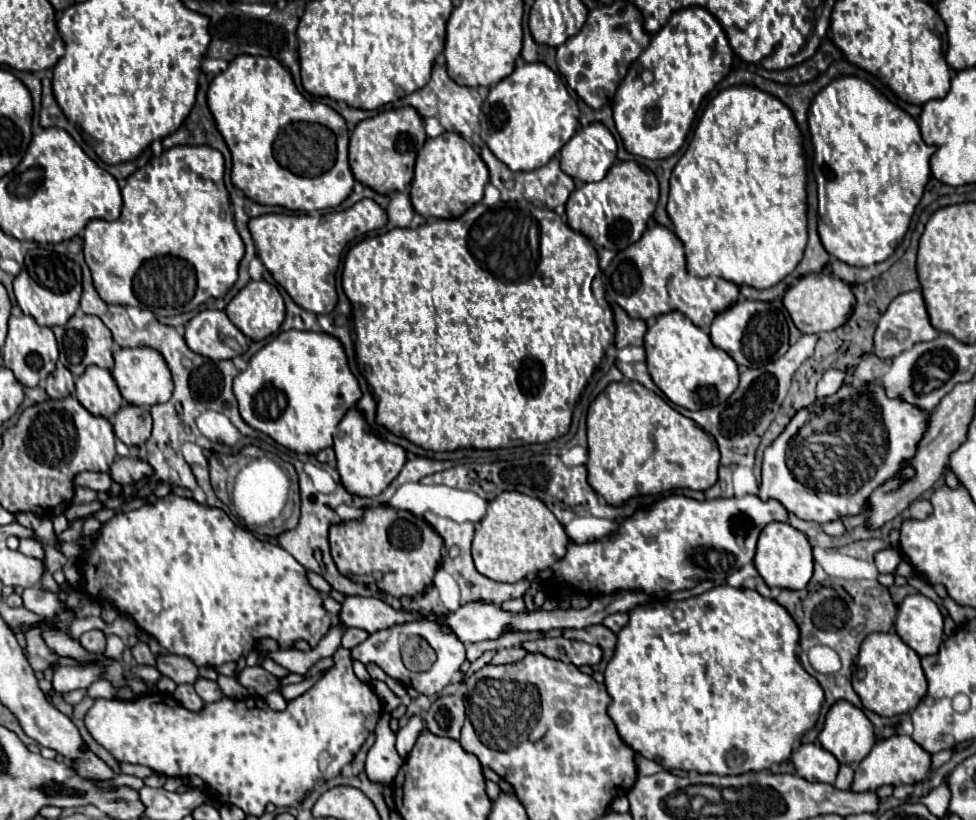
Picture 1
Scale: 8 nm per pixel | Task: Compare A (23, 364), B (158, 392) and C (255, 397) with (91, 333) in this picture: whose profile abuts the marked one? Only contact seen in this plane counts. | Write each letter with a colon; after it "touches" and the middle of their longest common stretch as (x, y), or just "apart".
A: touches (57, 345)
B: touches (113, 358)
C: apart

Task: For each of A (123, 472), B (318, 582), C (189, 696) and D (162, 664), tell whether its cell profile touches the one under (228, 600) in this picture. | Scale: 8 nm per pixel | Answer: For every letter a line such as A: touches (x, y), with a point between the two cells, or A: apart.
A: apart
B: touches (310, 583)
C: apart
D: touches (184, 657)

